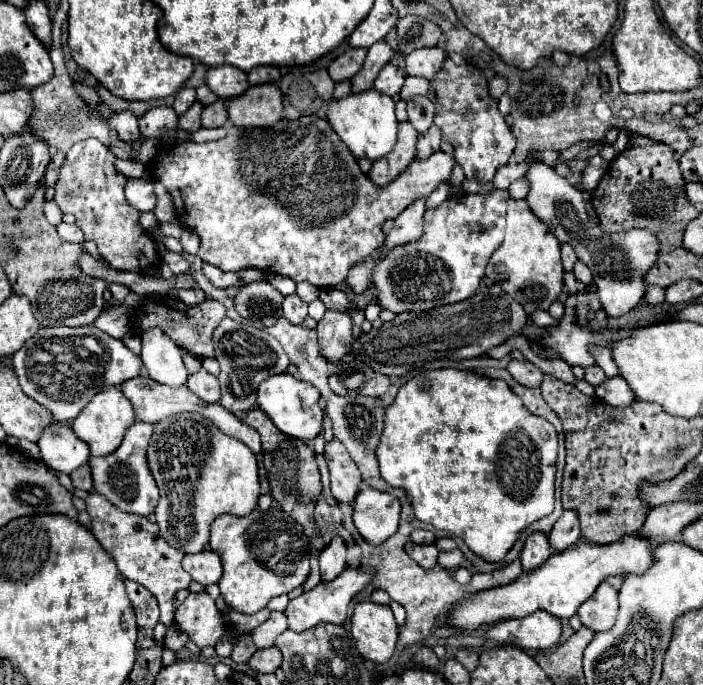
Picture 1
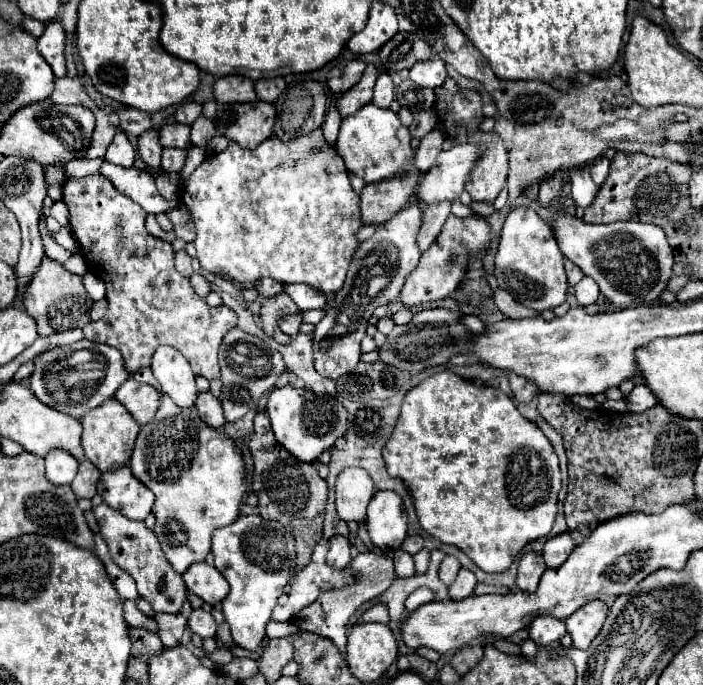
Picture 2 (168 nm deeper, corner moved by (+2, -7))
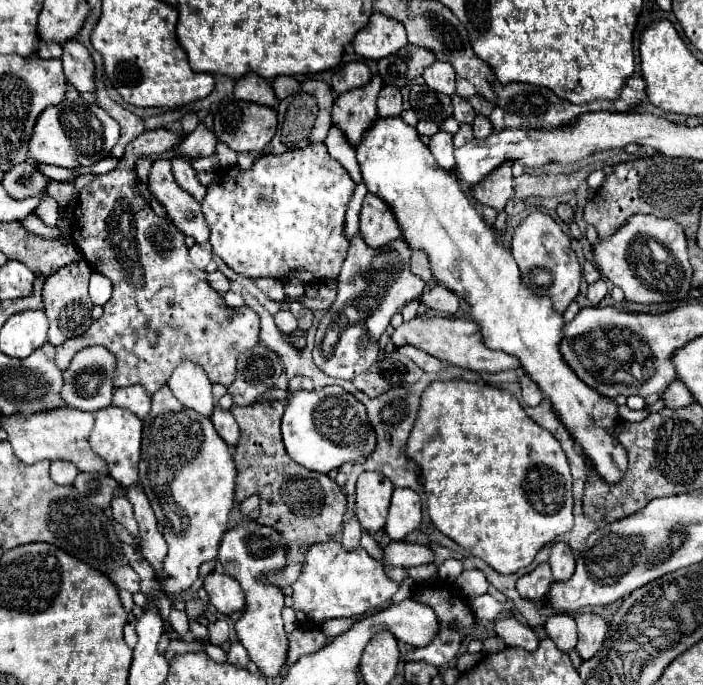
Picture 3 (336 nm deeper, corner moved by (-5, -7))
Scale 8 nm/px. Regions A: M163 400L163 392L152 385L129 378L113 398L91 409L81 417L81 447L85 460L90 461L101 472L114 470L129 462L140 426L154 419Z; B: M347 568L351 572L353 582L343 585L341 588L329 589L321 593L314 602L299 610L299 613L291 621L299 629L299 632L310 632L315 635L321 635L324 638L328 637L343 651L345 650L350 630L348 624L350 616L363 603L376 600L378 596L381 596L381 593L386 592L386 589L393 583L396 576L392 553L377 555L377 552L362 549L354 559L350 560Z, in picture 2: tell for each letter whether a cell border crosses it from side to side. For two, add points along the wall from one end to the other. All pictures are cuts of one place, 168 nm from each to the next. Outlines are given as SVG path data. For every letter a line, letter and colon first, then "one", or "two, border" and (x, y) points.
A: two, border (112, 398), (115, 398), (129, 412), (139, 426)
B: one

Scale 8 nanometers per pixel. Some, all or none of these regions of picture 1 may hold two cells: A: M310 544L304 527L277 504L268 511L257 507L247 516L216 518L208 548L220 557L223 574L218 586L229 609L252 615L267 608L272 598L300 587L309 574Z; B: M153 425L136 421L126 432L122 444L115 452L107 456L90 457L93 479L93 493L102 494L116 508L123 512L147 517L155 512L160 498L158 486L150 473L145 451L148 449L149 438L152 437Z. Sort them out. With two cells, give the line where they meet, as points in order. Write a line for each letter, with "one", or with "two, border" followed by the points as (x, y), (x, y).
A: one
B: one

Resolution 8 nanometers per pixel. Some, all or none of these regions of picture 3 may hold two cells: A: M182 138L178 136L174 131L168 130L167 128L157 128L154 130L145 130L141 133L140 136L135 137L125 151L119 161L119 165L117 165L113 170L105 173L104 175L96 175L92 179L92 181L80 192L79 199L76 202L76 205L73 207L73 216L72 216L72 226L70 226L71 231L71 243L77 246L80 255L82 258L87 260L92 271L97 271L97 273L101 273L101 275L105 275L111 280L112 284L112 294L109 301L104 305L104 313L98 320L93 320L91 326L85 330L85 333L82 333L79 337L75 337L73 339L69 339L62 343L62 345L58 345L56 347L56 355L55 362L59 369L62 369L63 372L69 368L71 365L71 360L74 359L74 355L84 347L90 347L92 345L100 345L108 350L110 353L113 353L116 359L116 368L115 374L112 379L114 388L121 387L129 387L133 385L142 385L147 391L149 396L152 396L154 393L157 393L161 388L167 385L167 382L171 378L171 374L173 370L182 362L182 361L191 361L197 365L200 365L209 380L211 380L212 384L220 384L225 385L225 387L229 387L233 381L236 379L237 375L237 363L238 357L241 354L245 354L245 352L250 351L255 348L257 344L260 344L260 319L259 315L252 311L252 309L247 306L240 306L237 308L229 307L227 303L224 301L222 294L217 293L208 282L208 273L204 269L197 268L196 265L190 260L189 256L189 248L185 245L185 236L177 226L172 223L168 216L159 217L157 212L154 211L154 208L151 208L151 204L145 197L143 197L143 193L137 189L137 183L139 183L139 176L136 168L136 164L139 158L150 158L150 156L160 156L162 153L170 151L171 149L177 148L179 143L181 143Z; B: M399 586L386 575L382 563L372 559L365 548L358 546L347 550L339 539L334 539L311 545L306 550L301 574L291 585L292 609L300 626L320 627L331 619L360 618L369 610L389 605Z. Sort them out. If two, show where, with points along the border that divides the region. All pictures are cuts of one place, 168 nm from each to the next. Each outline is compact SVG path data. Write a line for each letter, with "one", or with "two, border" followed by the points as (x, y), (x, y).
A: one
B: one

